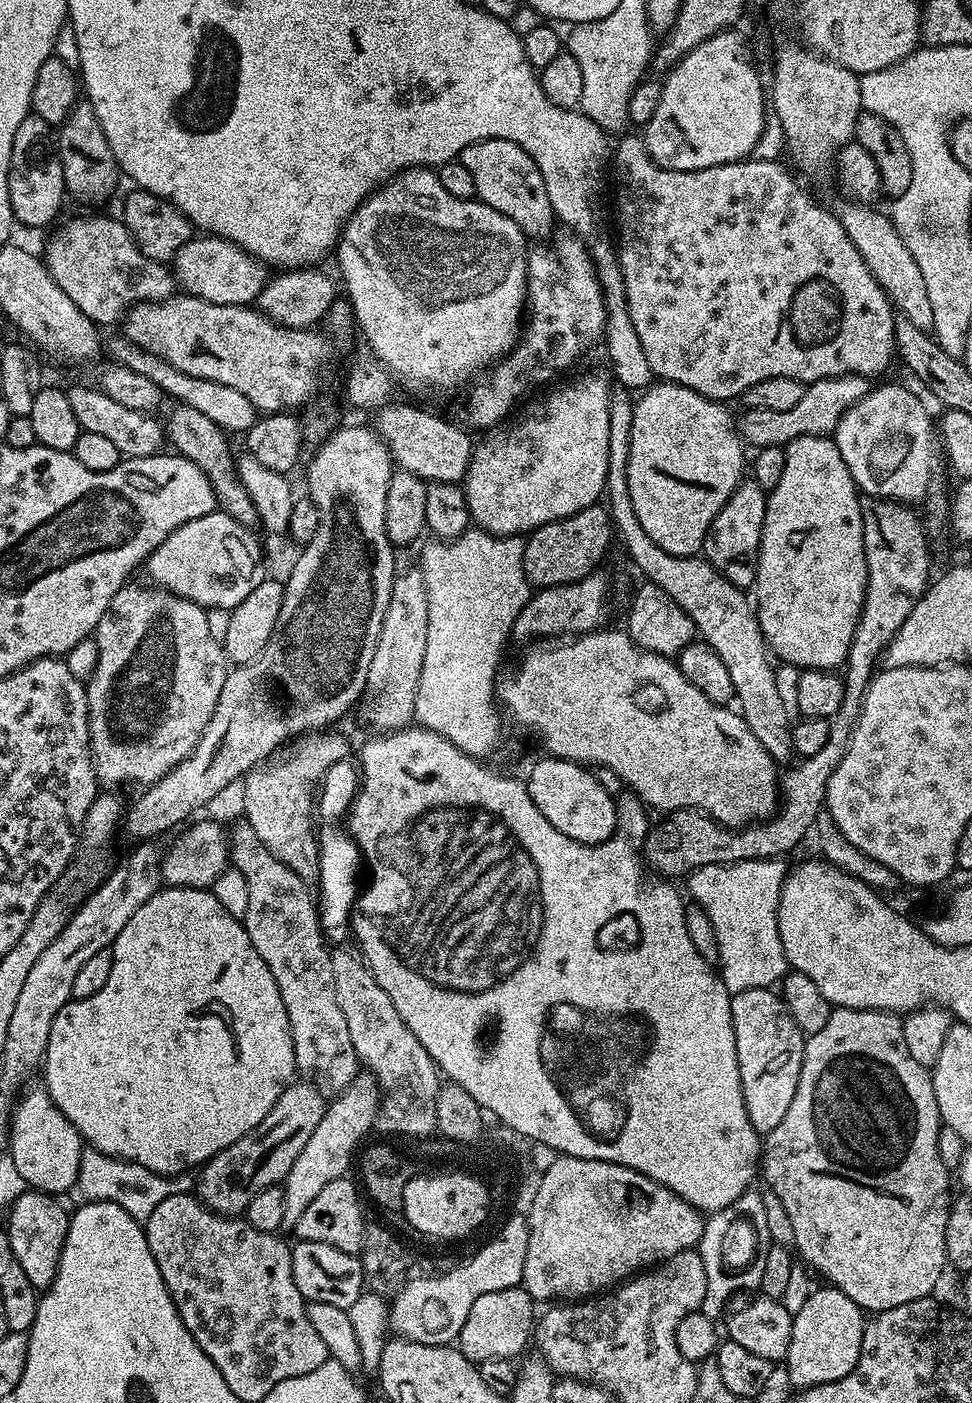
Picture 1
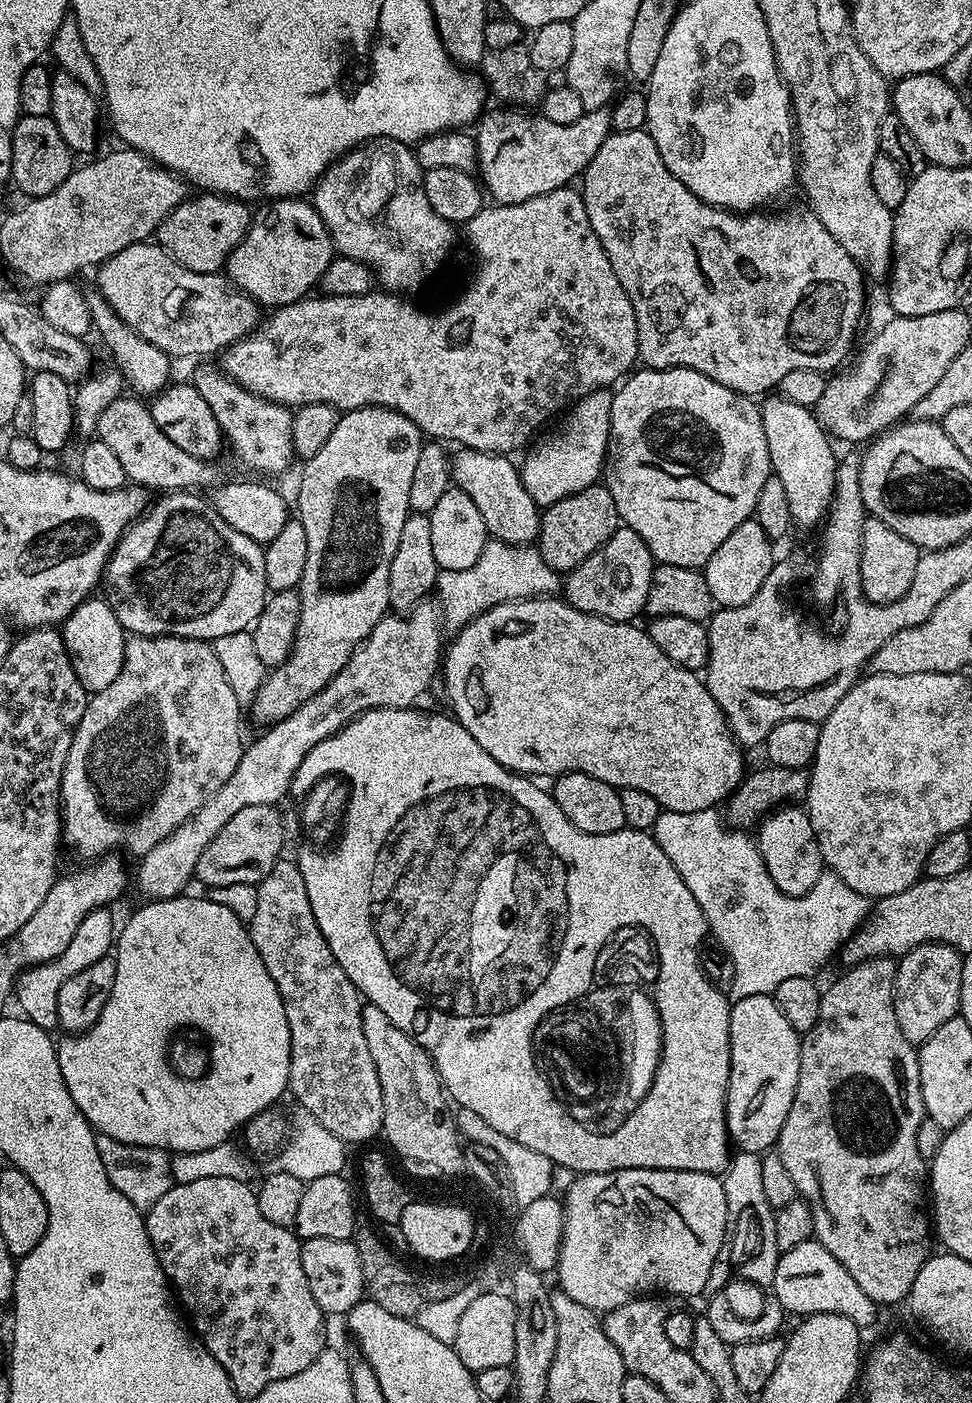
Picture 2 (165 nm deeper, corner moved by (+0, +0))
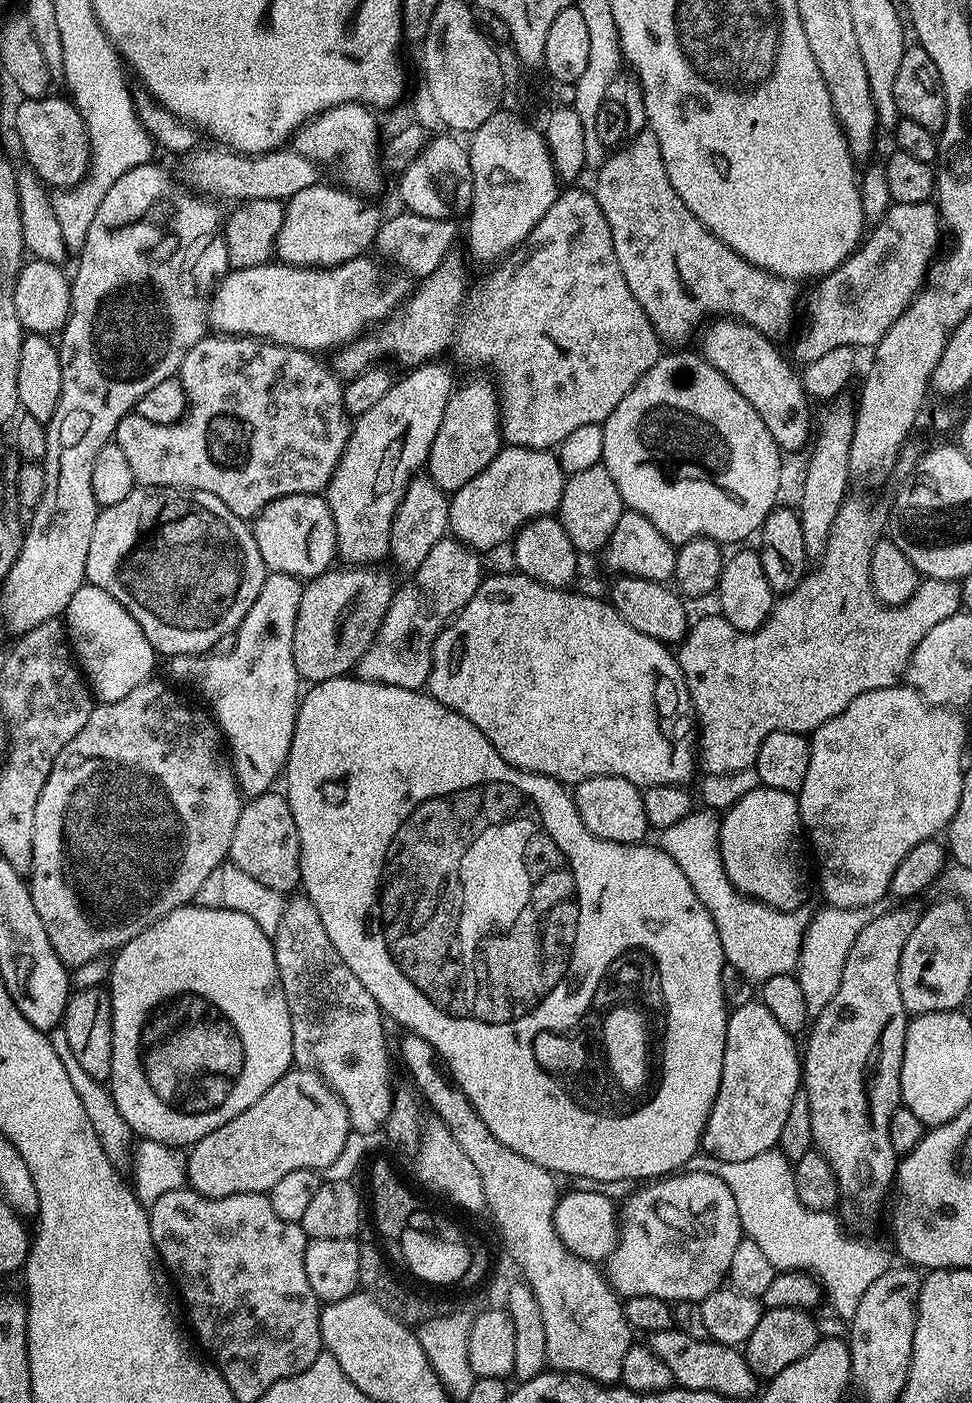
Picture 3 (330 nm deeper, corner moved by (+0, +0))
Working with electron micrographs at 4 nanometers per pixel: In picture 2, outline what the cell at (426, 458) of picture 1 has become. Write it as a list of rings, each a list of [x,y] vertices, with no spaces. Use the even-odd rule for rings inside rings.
[[[461,447],[457,456],[453,455],[450,460],[450,480],[455,487],[460,488],[470,498],[474,505],[478,506],[478,511],[482,514],[485,528],[489,537],[494,540],[502,540],[507,544],[519,544],[528,546],[540,535],[541,509],[530,498],[526,486],[522,482],[517,465],[511,464],[507,455],[498,452],[479,452],[473,448]]]

